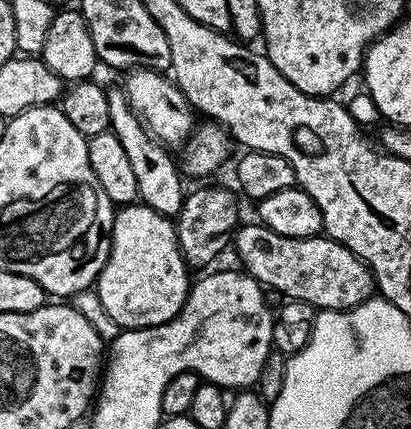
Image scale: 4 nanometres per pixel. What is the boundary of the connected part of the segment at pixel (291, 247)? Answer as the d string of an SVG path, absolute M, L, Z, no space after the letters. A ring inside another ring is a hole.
M260 224L241 225L234 234L234 247L240 257L243 273L249 274L255 282L269 291L277 290L278 293L285 294L285 299L305 302L317 311L351 310L353 306L360 306L373 297L374 279L368 265L357 258L354 252L350 252L350 248L327 236L291 238L278 236L278 232Z

